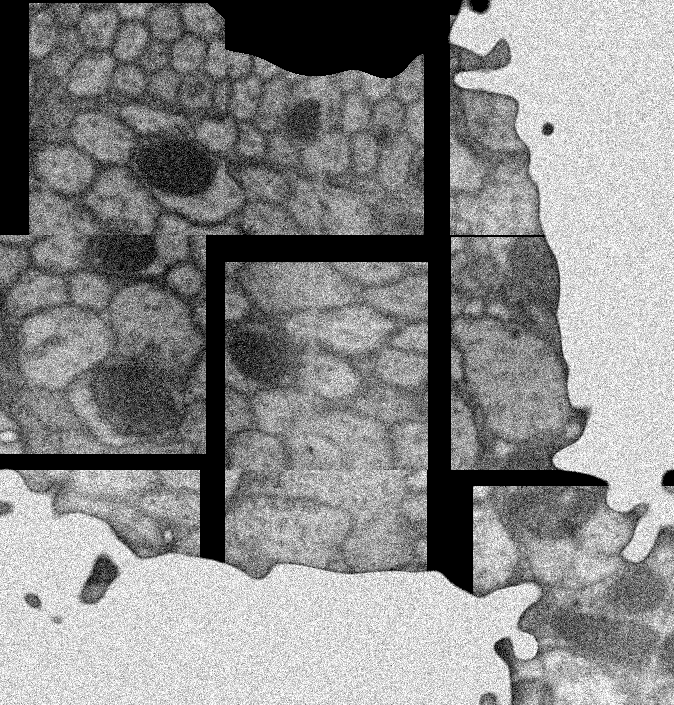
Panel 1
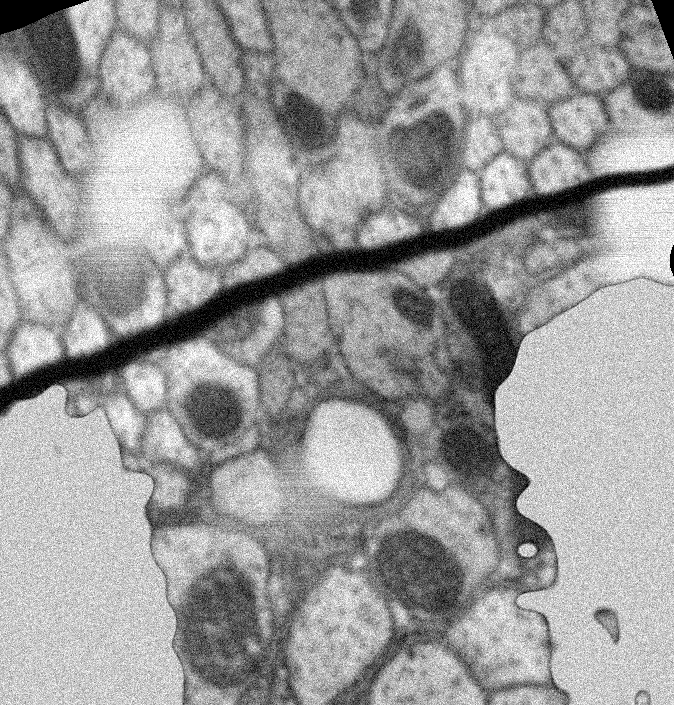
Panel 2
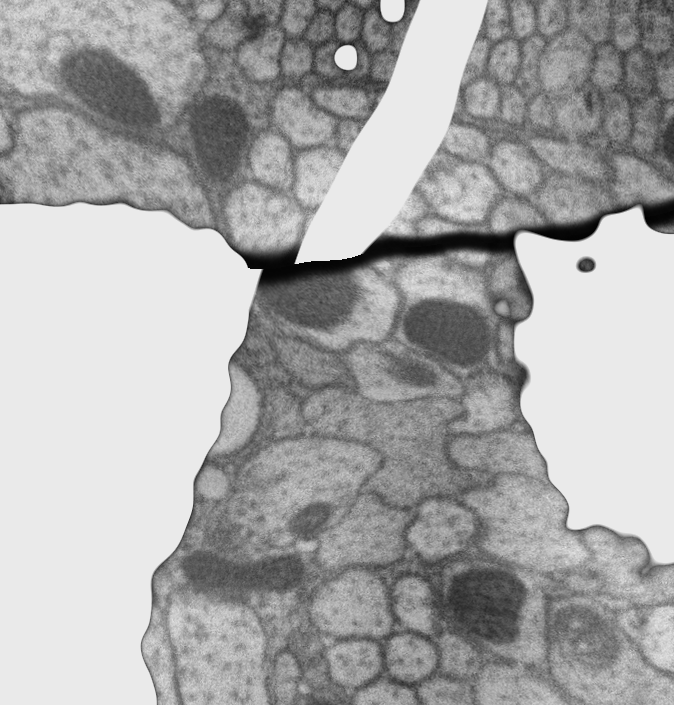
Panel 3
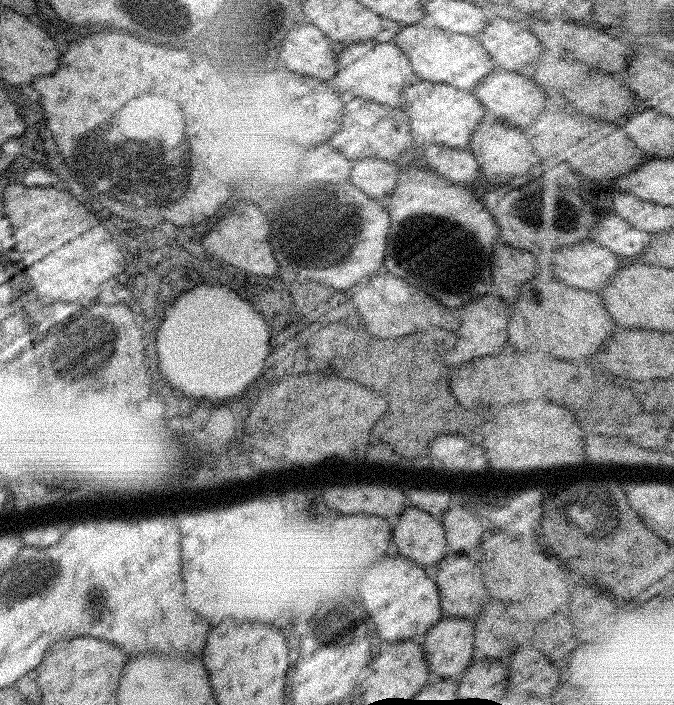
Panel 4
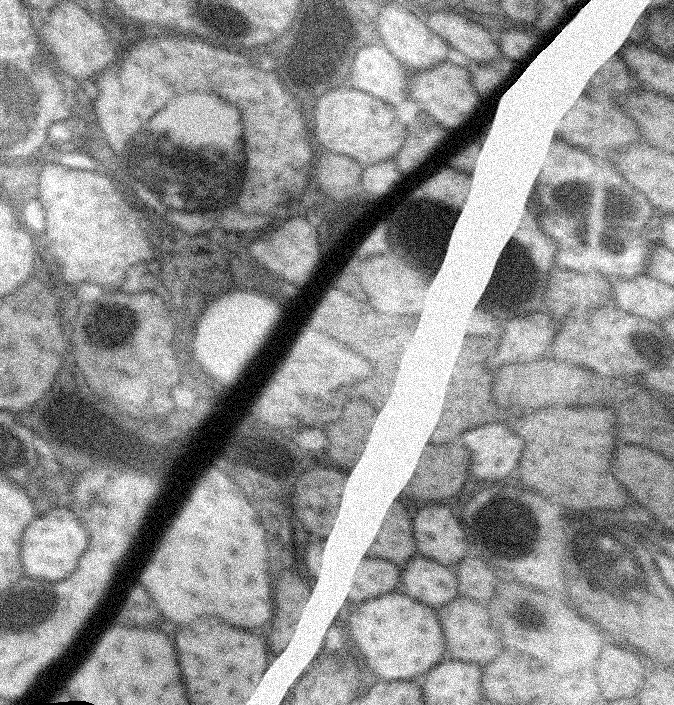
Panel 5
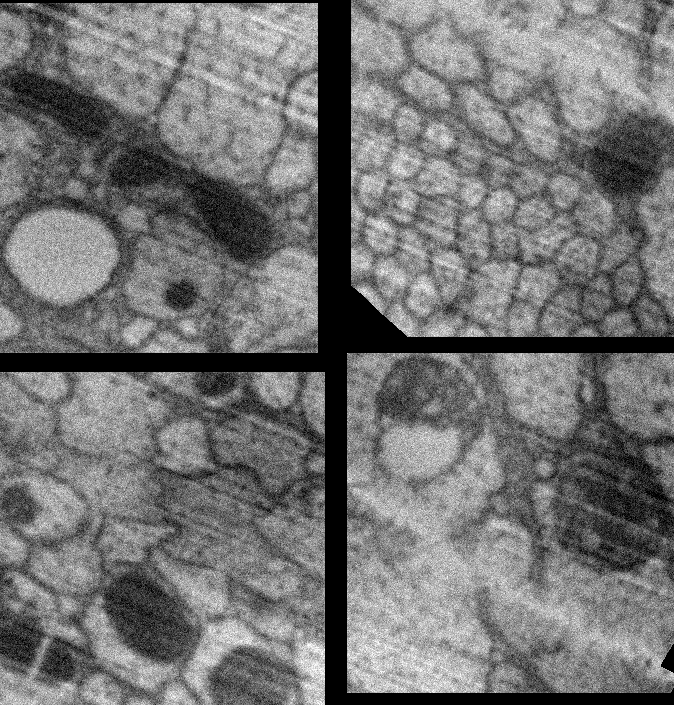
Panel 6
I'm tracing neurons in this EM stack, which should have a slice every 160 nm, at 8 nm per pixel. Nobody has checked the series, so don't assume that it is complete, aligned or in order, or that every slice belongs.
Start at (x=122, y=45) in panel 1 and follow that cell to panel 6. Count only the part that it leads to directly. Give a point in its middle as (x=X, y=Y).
(x=536, y=246)

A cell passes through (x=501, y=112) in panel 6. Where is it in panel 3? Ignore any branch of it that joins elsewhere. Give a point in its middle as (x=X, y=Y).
(x=342, y=102)

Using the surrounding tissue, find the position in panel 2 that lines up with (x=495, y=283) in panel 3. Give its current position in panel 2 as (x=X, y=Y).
(x=139, y=317)

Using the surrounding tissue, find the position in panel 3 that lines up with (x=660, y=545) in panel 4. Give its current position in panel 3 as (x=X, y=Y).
(x=660, y=675)

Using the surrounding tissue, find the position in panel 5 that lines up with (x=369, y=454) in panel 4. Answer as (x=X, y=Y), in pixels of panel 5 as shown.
(x=346, y=409)

